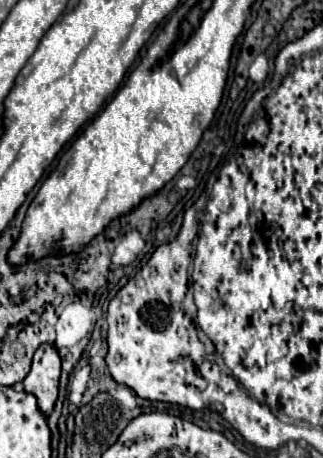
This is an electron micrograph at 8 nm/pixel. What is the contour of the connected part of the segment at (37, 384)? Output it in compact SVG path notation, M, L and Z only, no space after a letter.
M44 343L36 349L36 355L32 359L32 371L24 379L24 391L36 395L38 407L44 415L50 415L58 399L60 365L62 359L58 355L58 349L50 343Z

